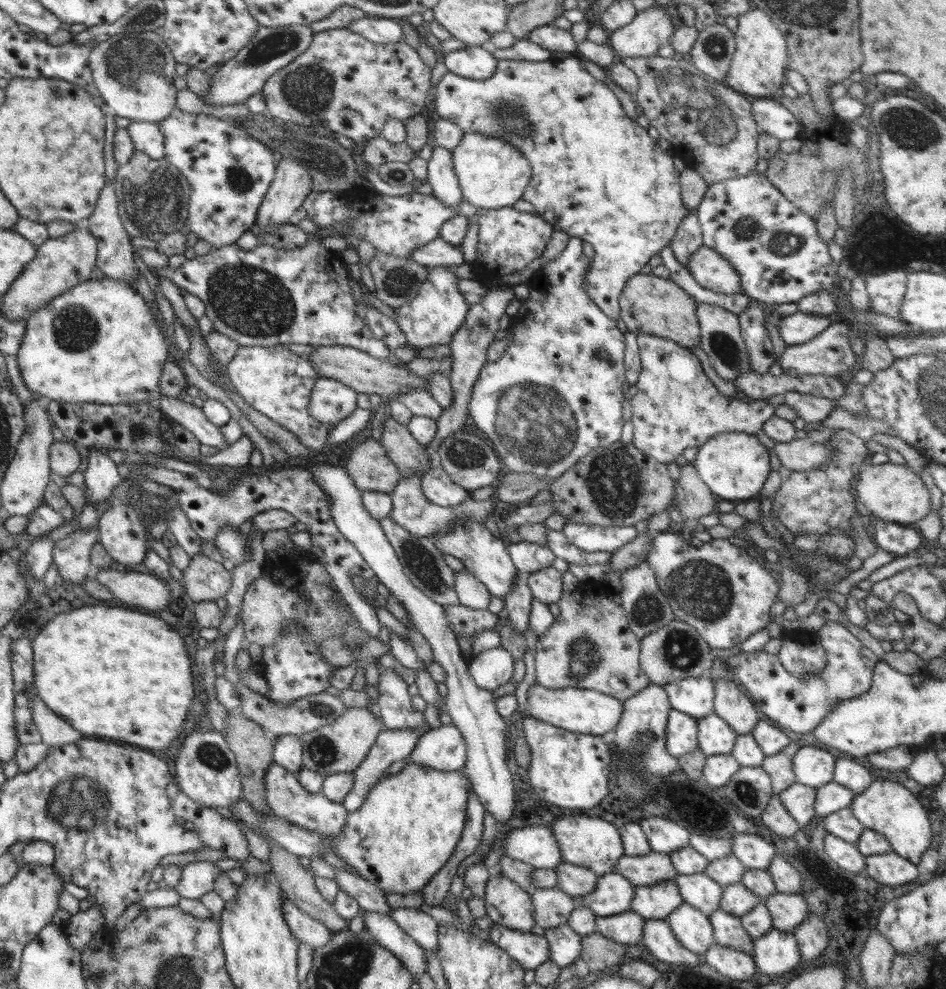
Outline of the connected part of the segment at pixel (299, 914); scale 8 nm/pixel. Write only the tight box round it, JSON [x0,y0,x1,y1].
[281,897,333,949]

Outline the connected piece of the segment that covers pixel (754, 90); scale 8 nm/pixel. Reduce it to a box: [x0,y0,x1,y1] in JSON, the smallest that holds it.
[723,7,788,99]

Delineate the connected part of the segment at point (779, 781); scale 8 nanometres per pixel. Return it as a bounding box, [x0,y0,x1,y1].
[761,742,799,795]

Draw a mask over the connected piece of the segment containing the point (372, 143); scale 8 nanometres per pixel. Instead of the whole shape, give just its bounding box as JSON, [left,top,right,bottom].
[361,135,415,168]

